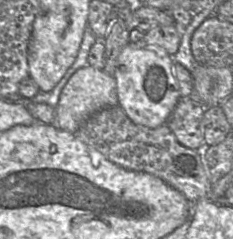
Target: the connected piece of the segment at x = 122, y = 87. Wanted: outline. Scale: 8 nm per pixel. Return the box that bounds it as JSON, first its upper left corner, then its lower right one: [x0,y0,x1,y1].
[114,44,181,128]

